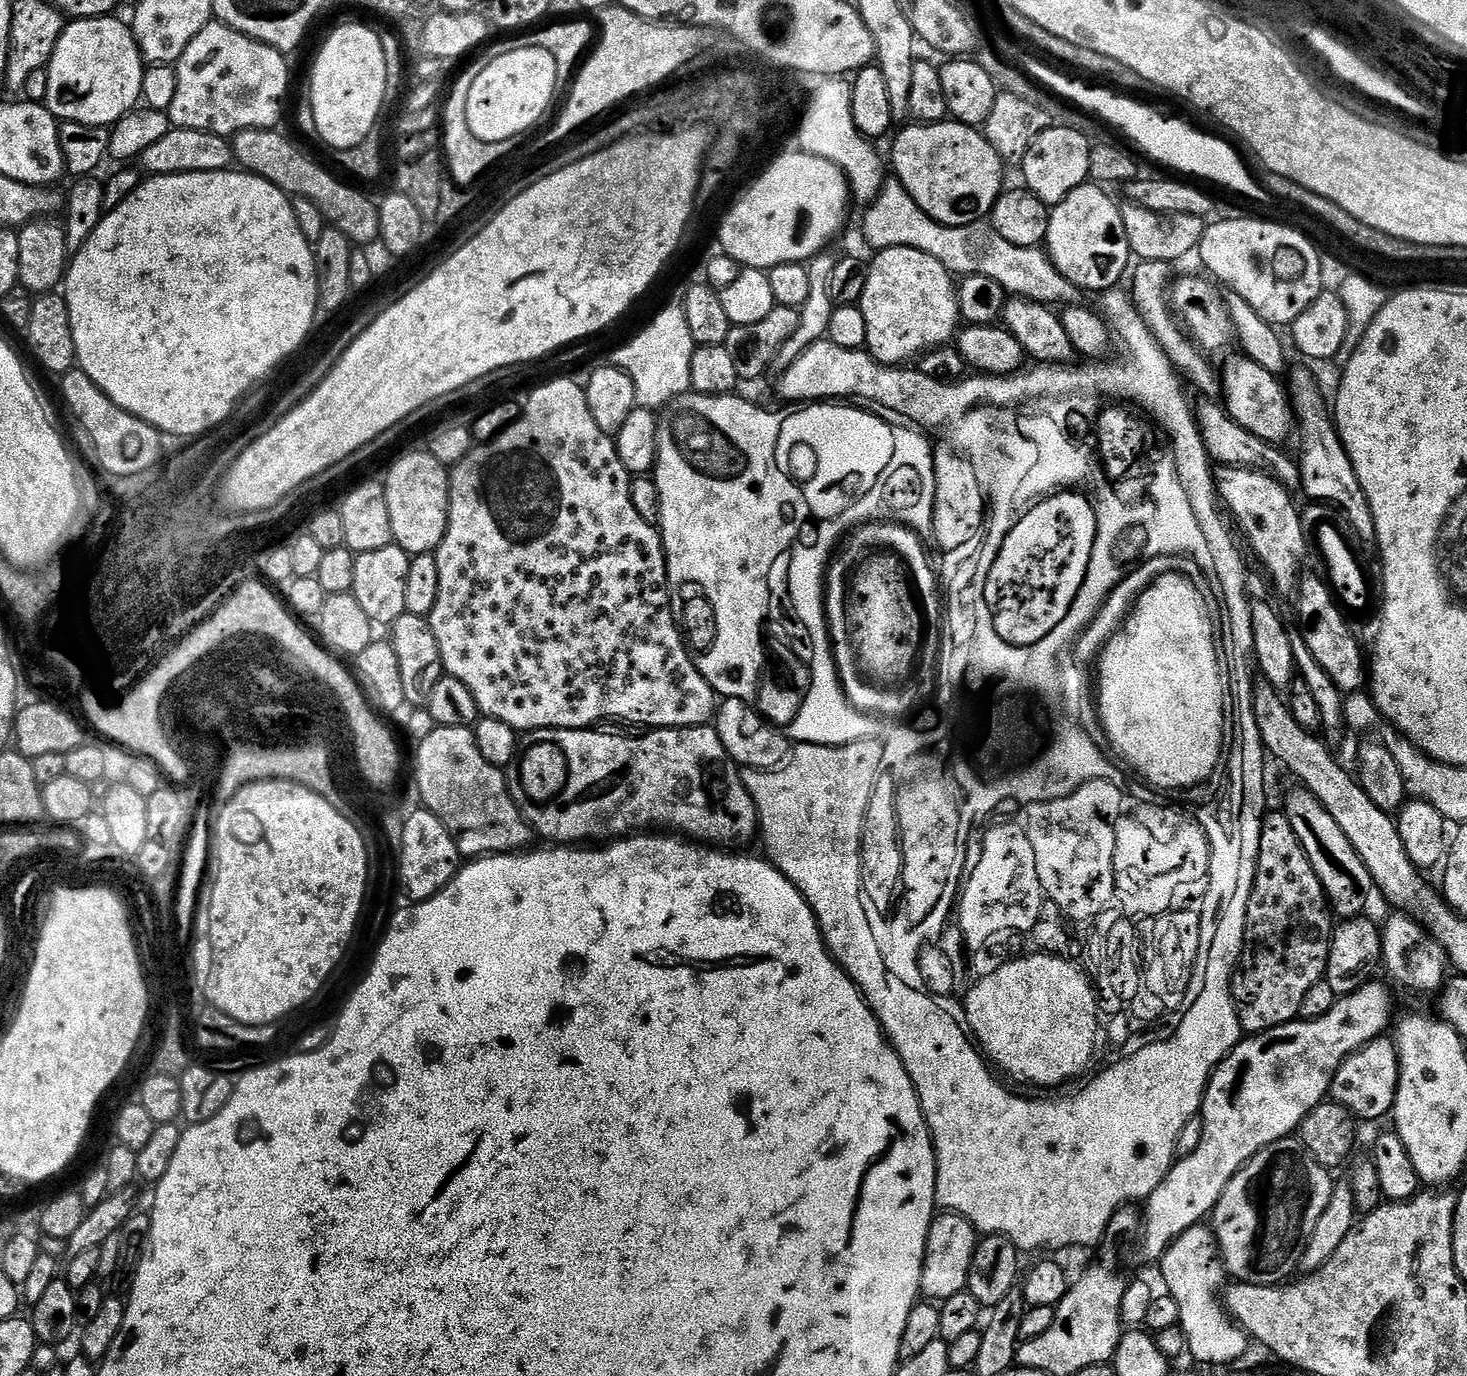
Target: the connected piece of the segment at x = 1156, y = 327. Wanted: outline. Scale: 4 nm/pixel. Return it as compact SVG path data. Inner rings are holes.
M1142 260L1135 265L1132 276L1132 297L1140 317L1144 319L1148 329L1158 338L1158 342L1172 359L1176 371L1181 373L1189 385L1192 384L1201 392L1201 397L1219 401L1222 396L1222 380L1212 369L1212 364L1207 355L1198 347L1196 341L1184 331L1179 319L1174 315L1170 303L1170 285L1173 283L1173 265L1166 260ZM1136 268L1136 273L1135 272ZM1192 383L1192 384L1191 384Z

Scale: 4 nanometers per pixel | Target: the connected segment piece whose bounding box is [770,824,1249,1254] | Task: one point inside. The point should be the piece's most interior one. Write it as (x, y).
(1042, 1175)

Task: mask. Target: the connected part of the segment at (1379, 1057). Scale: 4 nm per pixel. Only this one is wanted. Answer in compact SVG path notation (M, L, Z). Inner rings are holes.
M1381 1038L1371 1040L1364 1048L1360 1048L1350 1058L1346 1058L1346 1062L1342 1062L1342 1066L1338 1070L1338 1074L1334 1074L1332 1079L1331 1099L1335 1103L1340 1104L1346 1110L1350 1110L1357 1121L1364 1120L1380 1120L1389 1115L1390 1109L1396 1105L1396 1087L1400 1081L1400 1062L1396 1054L1395 1043L1391 1039Z

